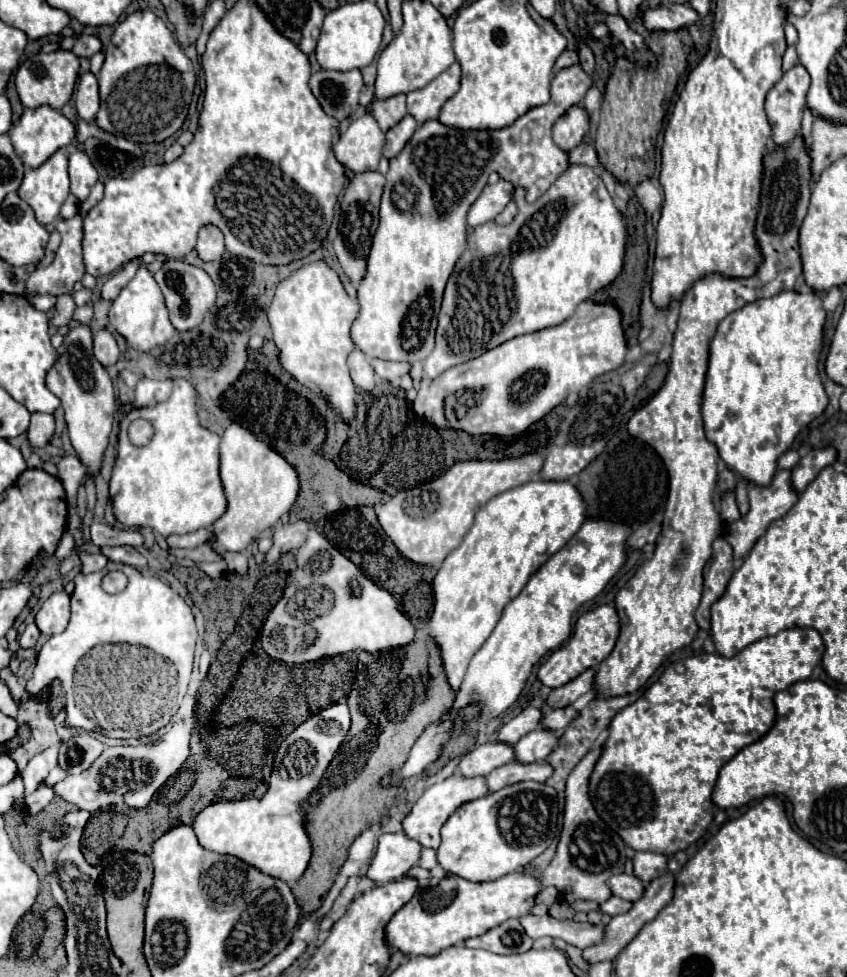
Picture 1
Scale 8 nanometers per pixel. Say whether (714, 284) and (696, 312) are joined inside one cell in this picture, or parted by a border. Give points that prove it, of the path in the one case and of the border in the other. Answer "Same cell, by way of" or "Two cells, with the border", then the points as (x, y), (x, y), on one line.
Same cell, by way of (701, 299)

